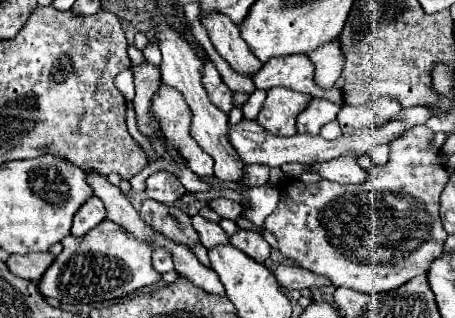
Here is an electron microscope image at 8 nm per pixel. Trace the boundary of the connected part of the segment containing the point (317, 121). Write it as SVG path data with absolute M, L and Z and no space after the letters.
M312 98L308 106L298 114L296 118L296 128L298 132L308 132L308 134L318 134L320 128L336 118L340 112L340 106L334 102L328 102L324 98Z

